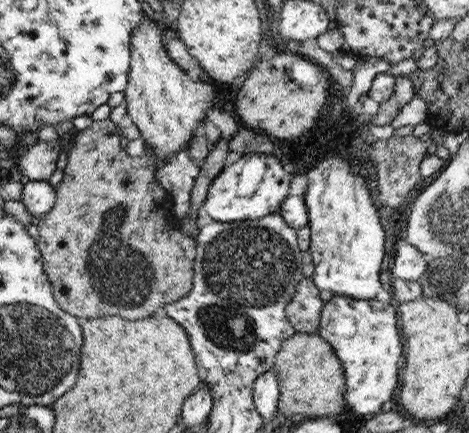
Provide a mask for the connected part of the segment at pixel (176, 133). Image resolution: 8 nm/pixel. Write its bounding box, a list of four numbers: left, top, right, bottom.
[125,16,213,165]

